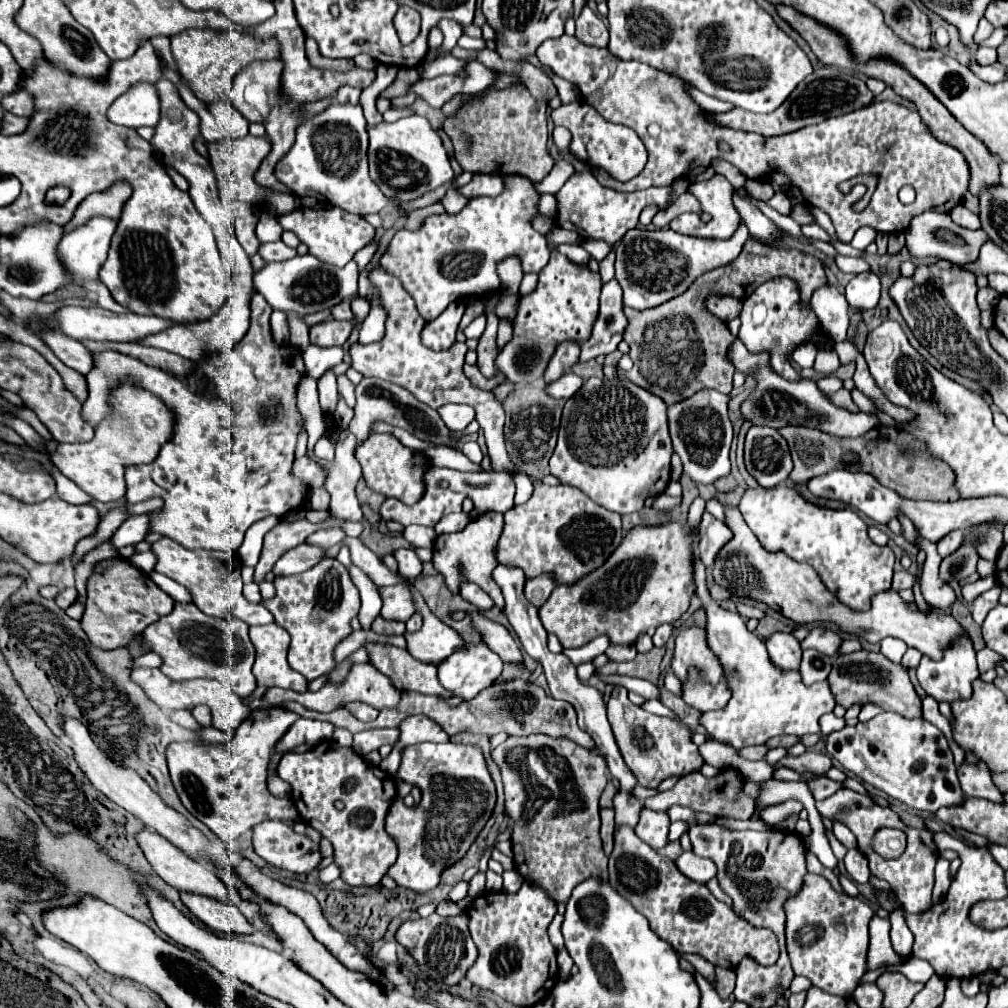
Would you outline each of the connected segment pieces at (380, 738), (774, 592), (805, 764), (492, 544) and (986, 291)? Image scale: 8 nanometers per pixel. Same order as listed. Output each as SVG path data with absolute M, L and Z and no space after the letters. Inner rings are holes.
M370 729L354 735L354 751L358 755L366 755L386 743L390 743L392 747L398 743L398 729Z
M726 505L724 515L726 515L726 527L730 527L732 531L732 539L718 551L714 567L712 567L712 577L714 577L714 583L722 585L730 595L762 601L764 605L782 613L784 617L792 619L798 625L832 623L842 633L856 635L858 639L866 639L868 643L878 643L880 639L892 635L892 637L902 639L908 647L916 647L920 653L934 657L934 659L942 657L942 653L958 637L962 637L962 633L966 633L964 627L952 615L944 615L942 611L924 615L918 611L916 603L902 601L902 597L894 589L886 593L878 593L872 599L870 611L866 613L854 611L842 605L824 587L824 583L820 581L820 577L816 575L816 571L810 565L798 563L792 557L786 557L786 553L782 551L764 549L758 537L744 523L736 505Z
M806 751L802 755L798 755L798 757L784 757L784 759L780 759L774 765L774 769L778 769L778 767L788 767L788 769L794 769L798 773L810 771L817 773L818 776L822 776L832 767L832 759L828 755L822 755L822 753Z
M482 513L478 515L476 519L472 519L462 531L456 531L456 533L442 533L436 537L434 541L434 557L432 557L432 563L434 563L434 569L444 577L444 583L446 587L458 595L460 593L460 585L464 581L472 581L476 585L480 585L492 599L494 603L502 609L504 607L504 597L502 597L502 591L498 589L498 585L494 585L494 579L492 579L492 569L498 565L498 559L494 557L494 549L498 549L498 537L502 533L502 513Z
M990 287L978 289L978 307L980 309L992 309L998 303L998 297L1000 297L1000 293L990 289Z

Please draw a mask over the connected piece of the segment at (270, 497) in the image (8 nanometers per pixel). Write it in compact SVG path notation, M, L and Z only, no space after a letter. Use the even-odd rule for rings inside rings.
M256 291L250 295L250 329L246 331L246 337L242 337L242 341L238 345L234 345L234 349L230 353L218 353L218 357L206 357L206 361L198 361L196 369L194 369L194 377L206 387L208 393L200 393L196 389L190 387L190 383L184 379L184 377L178 377L170 371L164 371L164 369L156 369L156 367L150 367L134 357L128 357L124 353L118 353L118 351L102 351L102 353L94 353L94 369L86 375L86 381L88 381L88 399L84 401L82 405L82 417L86 423L90 423L94 429L100 425L100 421L104 421L106 417L110 417L112 409L108 405L108 399L110 399L110 393L122 385L126 385L128 381L140 389L146 389L150 391L152 395L156 395L174 415L174 427L172 427L172 437L160 447L160 453L158 457L148 463L148 465L130 465L126 467L126 499L128 503L142 503L142 501L148 501L148 499L154 499L154 497L160 497L164 501L164 505L156 511L150 511L150 533L160 533L160 535L166 535L174 541L178 541L180 545L184 545L186 549L220 549L220 551L230 551L230 553L236 553L238 547L242 545L242 539L244 539L244 531L258 519L262 517L268 517L268 515L276 515L276 517L282 517L290 511L296 511L300 509L304 503L306 503L306 491L308 487L304 483L300 483L296 477L292 477L290 473L290 467L292 467L292 461L294 461L294 449L296 449L296 435L298 435L298 425L302 423L302 417L296 409L296 385L300 383L302 375L304 375L304 363L302 363L302 355L296 347L288 347L288 345L276 345L272 341L272 335L270 335L270 313L272 313L272 307L266 303L266 299L262 295L258 295ZM226 431L230 431L234 435L234 445L226 449Z

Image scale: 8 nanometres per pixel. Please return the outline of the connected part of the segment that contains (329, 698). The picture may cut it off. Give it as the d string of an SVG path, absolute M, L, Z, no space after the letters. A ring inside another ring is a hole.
M364 663L364 665L354 665L342 683L326 683L318 691L298 693L296 703L302 703L306 709L314 709L314 711L320 711L320 713L330 713L336 707L342 707L350 701L366 701L376 709L394 709L394 705L398 705L400 697L402 697L402 693L392 685L392 681L386 675L382 675L370 663Z

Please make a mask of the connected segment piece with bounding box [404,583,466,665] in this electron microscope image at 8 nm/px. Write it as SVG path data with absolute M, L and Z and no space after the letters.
M406 583L406 587L410 589L410 593L414 597L416 613L420 613L424 619L424 625L420 631L404 635L408 641L408 651L412 657L416 657L424 663L438 665L440 661L450 657L450 653L454 653L454 649L462 649L462 645L466 645L466 643L450 625L440 621L428 609L426 601L422 599L422 595L416 591L416 587L412 583Z

